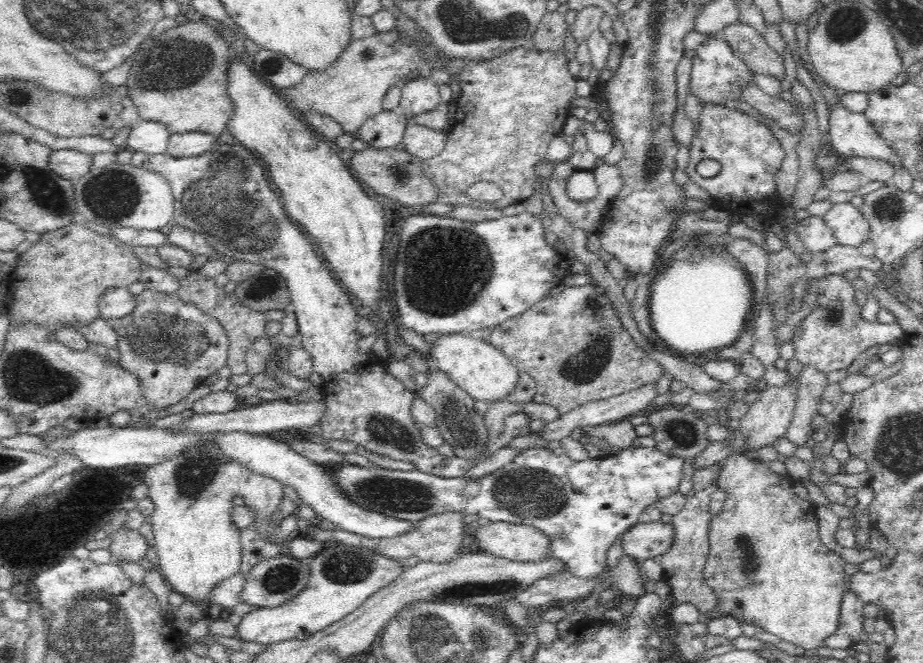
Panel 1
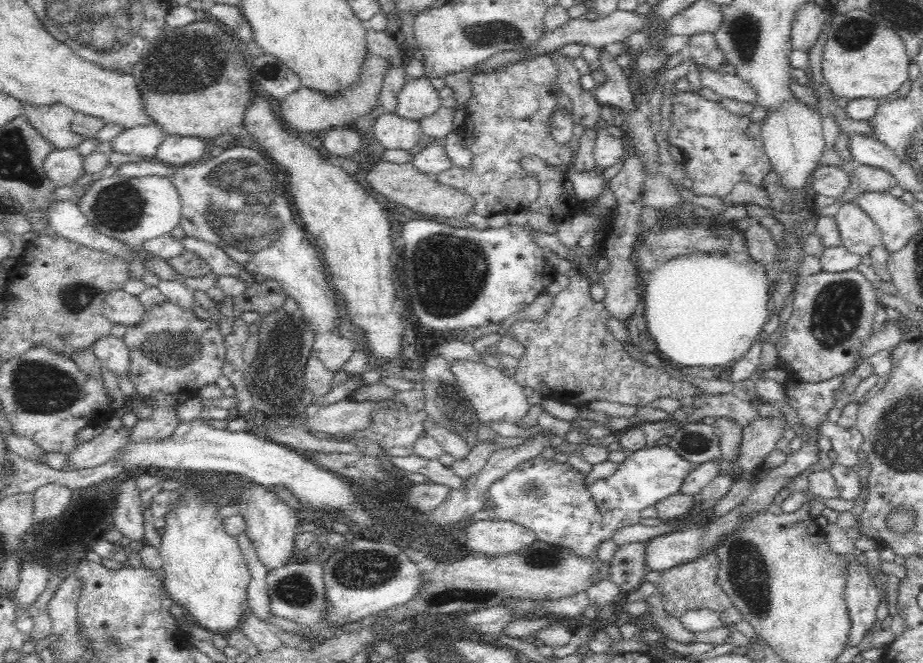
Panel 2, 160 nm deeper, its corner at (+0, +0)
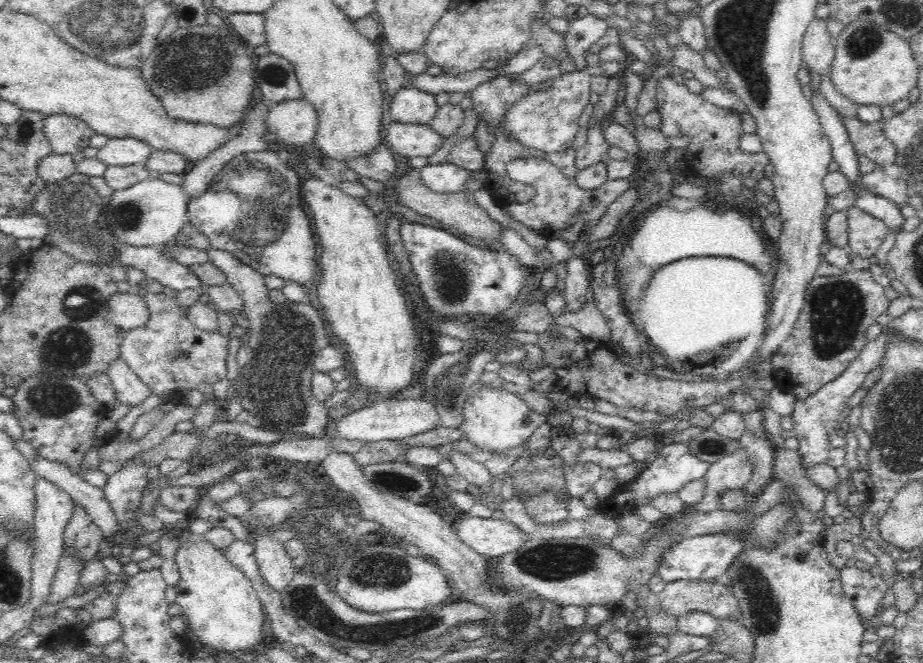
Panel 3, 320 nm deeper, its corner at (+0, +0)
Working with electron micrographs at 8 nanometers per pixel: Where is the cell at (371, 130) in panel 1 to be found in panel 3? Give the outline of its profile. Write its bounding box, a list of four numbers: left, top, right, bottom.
[386,121,443,157]

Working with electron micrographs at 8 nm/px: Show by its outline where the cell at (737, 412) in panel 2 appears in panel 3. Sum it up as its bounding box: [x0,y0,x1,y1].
[739,430,773,495]

